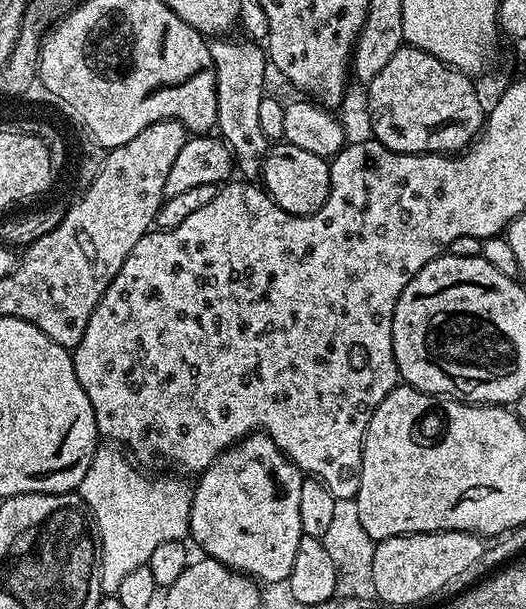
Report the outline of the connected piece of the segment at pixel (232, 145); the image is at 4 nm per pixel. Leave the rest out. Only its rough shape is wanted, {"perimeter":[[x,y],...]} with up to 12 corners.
{"perimeter":[[210,43],[216,126],[235,166],[259,172],[265,48]]}

